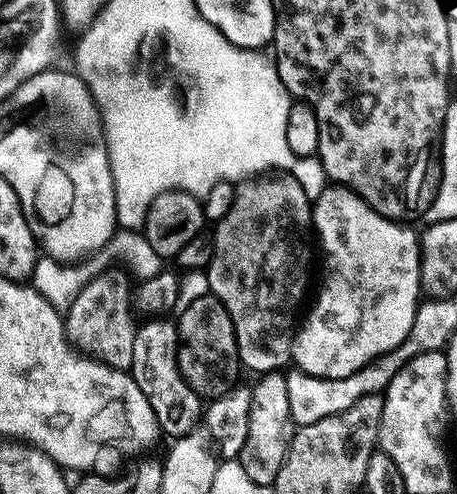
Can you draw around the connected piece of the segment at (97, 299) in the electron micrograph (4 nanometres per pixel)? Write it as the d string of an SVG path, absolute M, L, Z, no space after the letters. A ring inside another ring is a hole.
M106 274L93 278L84 286L82 292L68 307L64 316L64 335L69 345L79 353L96 361L104 362L112 370L129 371L133 362L134 340L136 339L136 324L130 316L130 286L116 278L108 278ZM80 338L80 342L76 342ZM88 342L104 342L104 350L92 350Z

